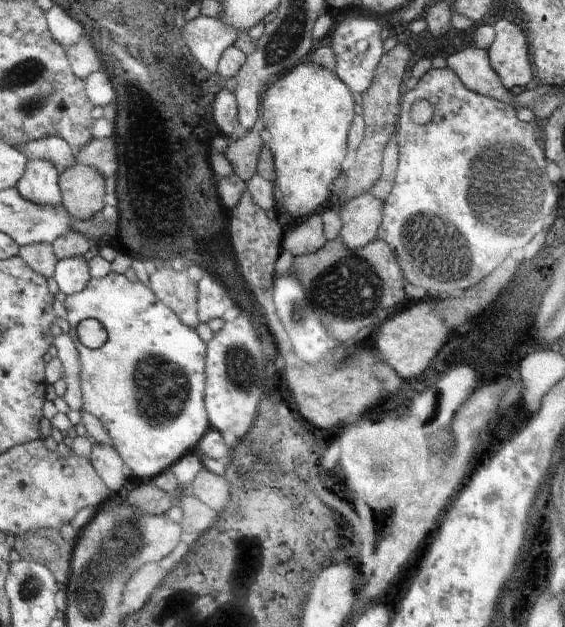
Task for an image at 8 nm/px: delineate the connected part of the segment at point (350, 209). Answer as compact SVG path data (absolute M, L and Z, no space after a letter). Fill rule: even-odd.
M360 193L342 206L341 238L346 247L363 248L366 243L377 239L381 209L382 202L369 193Z

